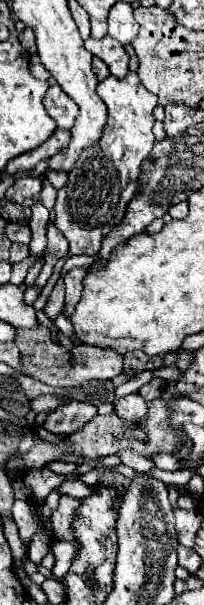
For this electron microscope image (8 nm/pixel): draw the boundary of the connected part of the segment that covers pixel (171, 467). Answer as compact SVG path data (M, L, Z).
M160 456L160 458L156 460L156 464L158 464L158 468L168 470L168 472L176 472L176 470L180 470L180 460L174 458L174 456Z

